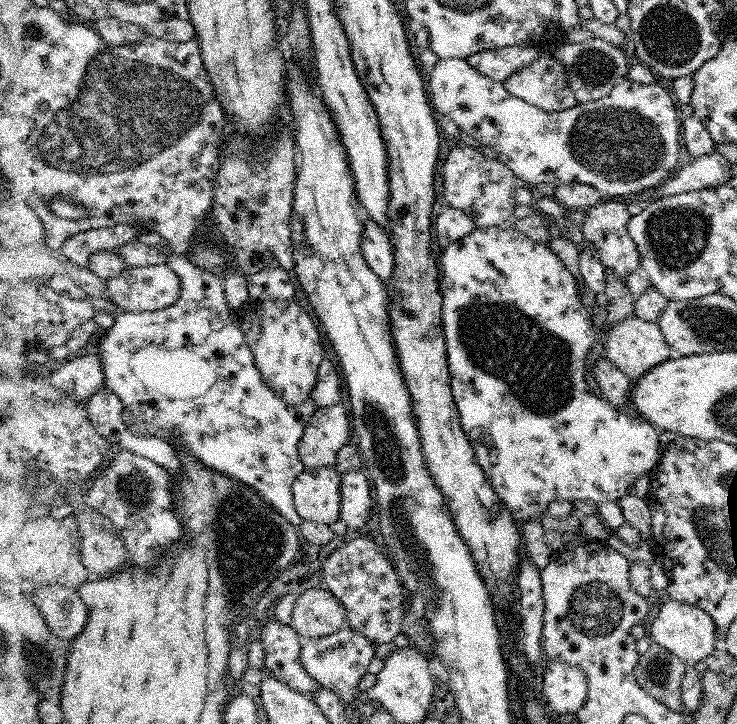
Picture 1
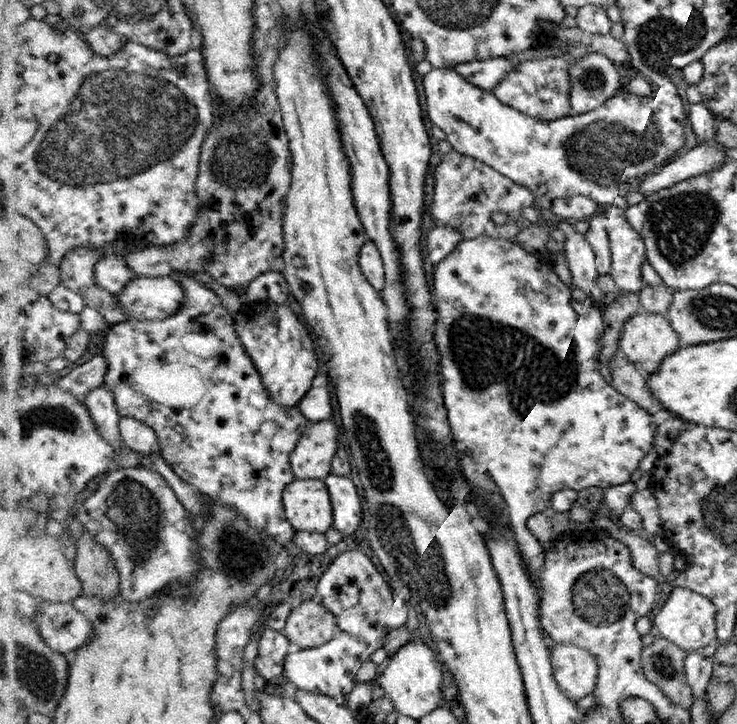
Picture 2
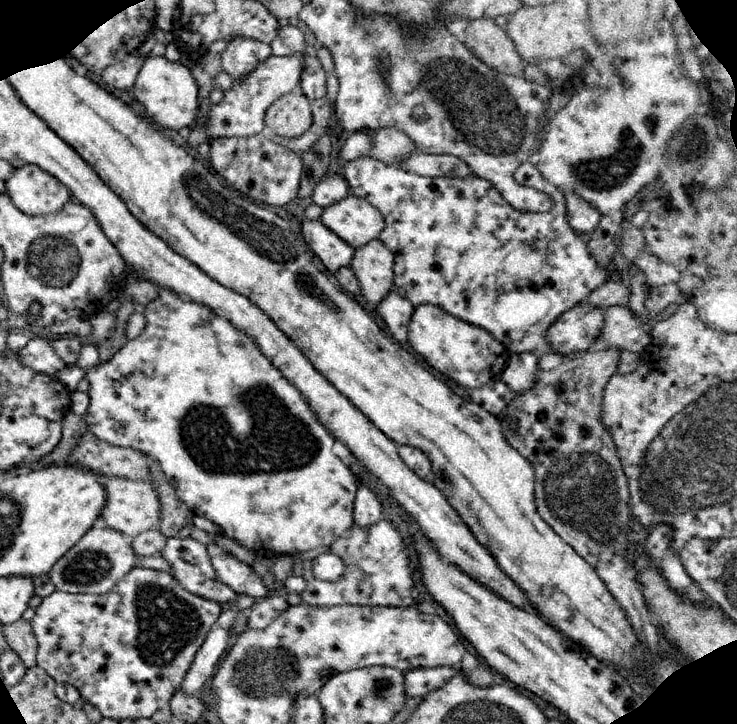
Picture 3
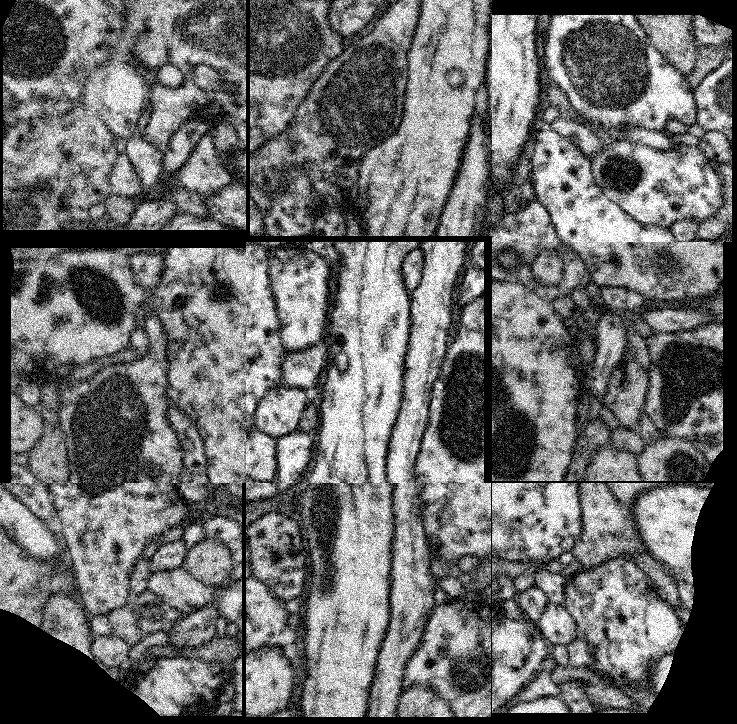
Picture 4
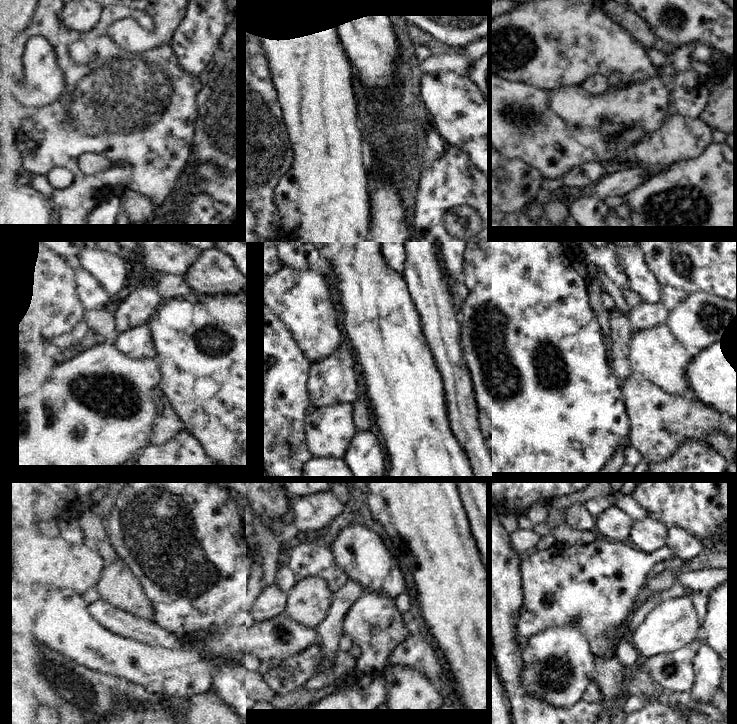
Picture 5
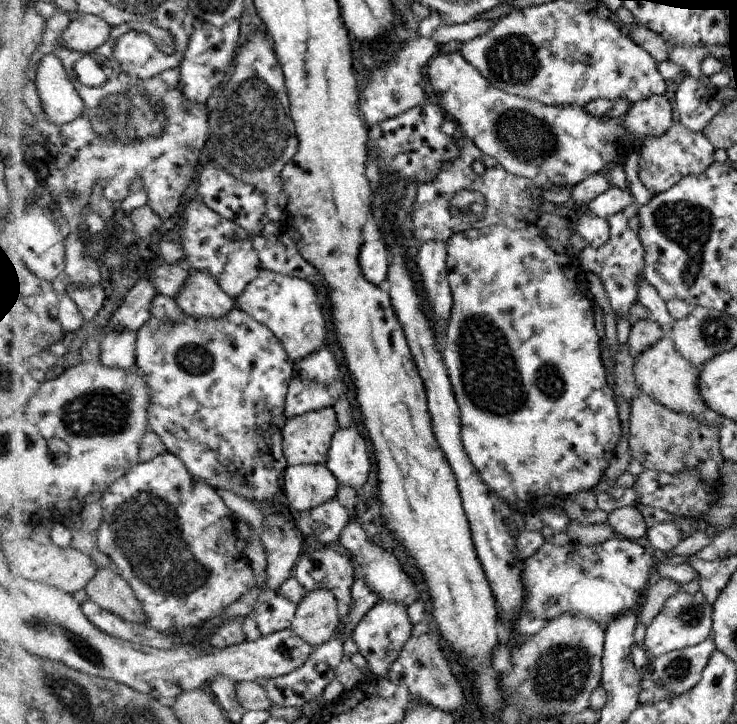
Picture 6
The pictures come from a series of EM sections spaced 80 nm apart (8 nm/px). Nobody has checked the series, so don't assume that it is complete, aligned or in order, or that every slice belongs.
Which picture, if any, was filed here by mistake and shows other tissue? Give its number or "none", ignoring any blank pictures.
none

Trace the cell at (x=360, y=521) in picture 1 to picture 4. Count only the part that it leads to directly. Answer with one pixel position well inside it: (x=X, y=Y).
(x=294, y=453)

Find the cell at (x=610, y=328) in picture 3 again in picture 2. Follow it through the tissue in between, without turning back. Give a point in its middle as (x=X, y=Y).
(x=113, y=273)

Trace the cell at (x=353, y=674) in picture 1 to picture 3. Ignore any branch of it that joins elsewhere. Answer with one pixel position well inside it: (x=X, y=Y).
(x=240, y=113)

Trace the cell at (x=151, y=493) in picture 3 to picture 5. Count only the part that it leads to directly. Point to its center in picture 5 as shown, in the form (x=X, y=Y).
(x=656, y=354)

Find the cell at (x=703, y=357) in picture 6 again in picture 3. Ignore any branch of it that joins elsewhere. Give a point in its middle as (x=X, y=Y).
(x=100, y=557)

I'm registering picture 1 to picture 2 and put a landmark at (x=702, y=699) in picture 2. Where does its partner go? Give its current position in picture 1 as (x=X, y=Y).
(x=696, y=710)

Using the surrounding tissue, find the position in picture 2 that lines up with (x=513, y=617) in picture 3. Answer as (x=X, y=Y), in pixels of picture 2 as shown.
(x=365, y=80)

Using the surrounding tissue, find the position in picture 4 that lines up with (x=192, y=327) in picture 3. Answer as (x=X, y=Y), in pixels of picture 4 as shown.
(x=442, y=518)

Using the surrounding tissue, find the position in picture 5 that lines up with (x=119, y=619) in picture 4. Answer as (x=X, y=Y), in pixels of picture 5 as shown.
(x=250, y=691)

